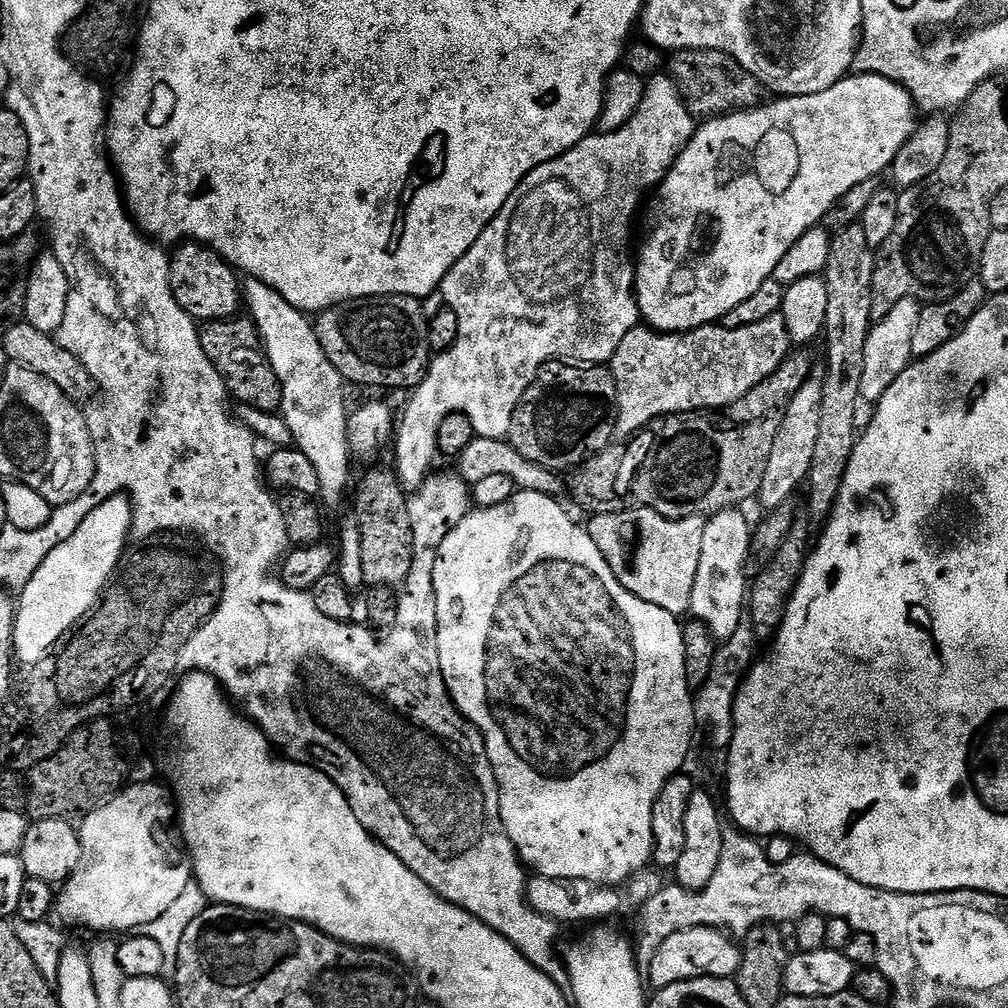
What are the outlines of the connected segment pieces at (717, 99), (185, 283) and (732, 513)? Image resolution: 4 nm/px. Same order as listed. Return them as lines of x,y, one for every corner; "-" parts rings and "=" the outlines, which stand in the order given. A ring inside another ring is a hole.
682,48
673,51
666,60
667,75
672,77
678,94
700,122
714,116
726,116
729,112
742,112
746,108
758,108
766,100
766,89
750,70
746,70
730,54
705,48
=
195,242
181,243
171,253
168,265
172,293
187,316
197,322
224,322
239,313
236,311
242,308
241,277
213,248
=
727,508
707,517
702,534
702,558
698,575
694,578
691,615
701,620
710,630
713,640
728,640
738,629
739,620
746,612
746,580
744,567
750,561
753,529
743,511

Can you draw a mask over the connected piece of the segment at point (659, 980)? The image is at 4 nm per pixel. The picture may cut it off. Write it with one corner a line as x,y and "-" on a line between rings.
691,928
682,930
662,946
658,946
658,954
646,966
646,980
653,989
674,986
674,982
693,980
699,976
735,977
740,968
742,948
733,937
719,928

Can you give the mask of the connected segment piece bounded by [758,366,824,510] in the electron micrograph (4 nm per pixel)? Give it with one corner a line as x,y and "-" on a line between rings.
823,367
812,369
811,376
802,382
802,390
794,394
790,406
786,406
786,414
778,426
778,435
774,437
774,447
770,450
770,462
766,462
766,475
762,477
762,486
758,504
764,510
782,506
782,502
793,499
797,494
796,487
803,485
808,479
810,462
814,462
814,449
818,442
818,429
822,418
822,390
824,389

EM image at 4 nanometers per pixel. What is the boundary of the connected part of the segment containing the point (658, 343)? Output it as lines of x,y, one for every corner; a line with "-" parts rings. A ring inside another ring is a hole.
779,314
762,318
762,322
754,322
754,326
705,326
693,332
657,332
654,328
637,326
626,334
626,338
622,338
610,361
618,398
616,436
631,438
659,416
669,416
675,412
719,410
730,406
738,402
738,398
750,394
750,390
754,390
754,386
761,384
771,372
776,372
789,351
786,322

